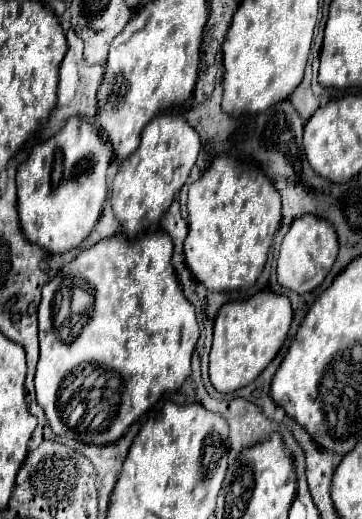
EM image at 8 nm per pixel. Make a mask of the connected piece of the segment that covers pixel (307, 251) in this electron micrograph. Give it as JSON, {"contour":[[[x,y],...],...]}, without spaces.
{"contour":[[[303,215],[291,223],[289,233],[285,235],[279,257],[277,257],[277,281],[281,287],[295,293],[307,293],[323,283],[325,275],[331,271],[337,257],[337,231],[327,219],[315,215]]]}

